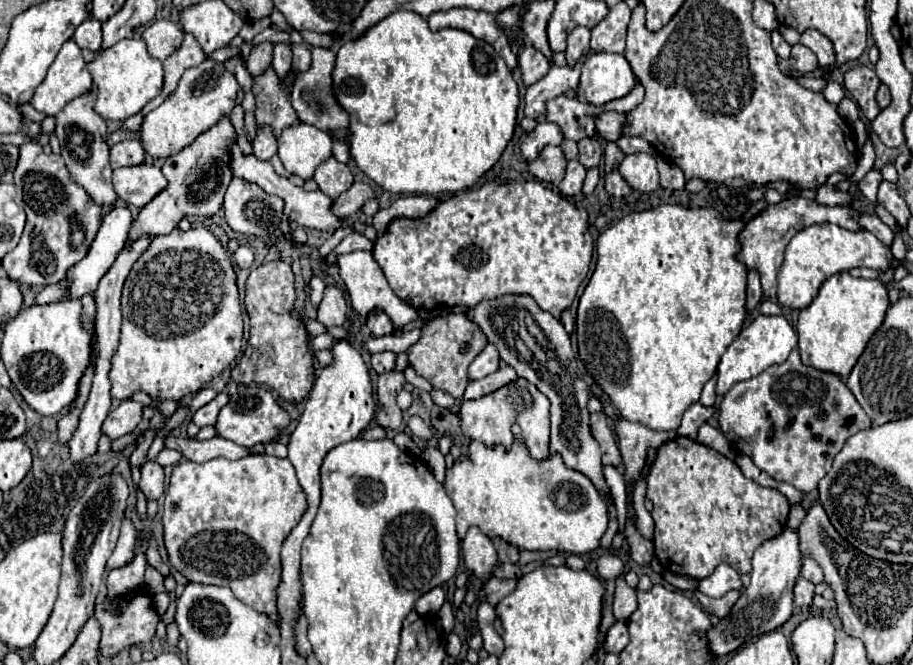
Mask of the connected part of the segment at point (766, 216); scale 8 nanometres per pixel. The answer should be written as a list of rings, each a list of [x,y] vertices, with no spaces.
[[[792,197],[792,199],[784,199],[776,205],[768,205],[762,213],[754,215],[746,227],[740,231],[738,241],[740,241],[740,251],[736,255],[736,259],[740,263],[744,263],[748,269],[756,269],[760,273],[760,283],[762,283],[762,291],[768,299],[776,297],[776,273],[778,267],[782,265],[784,259],[784,249],[788,245],[788,241],[804,227],[816,225],[816,223],[838,223],[840,227],[848,229],[848,231],[862,231],[860,223],[860,211],[856,211],[852,205],[820,205],[816,199],[804,199],[804,197]]]

